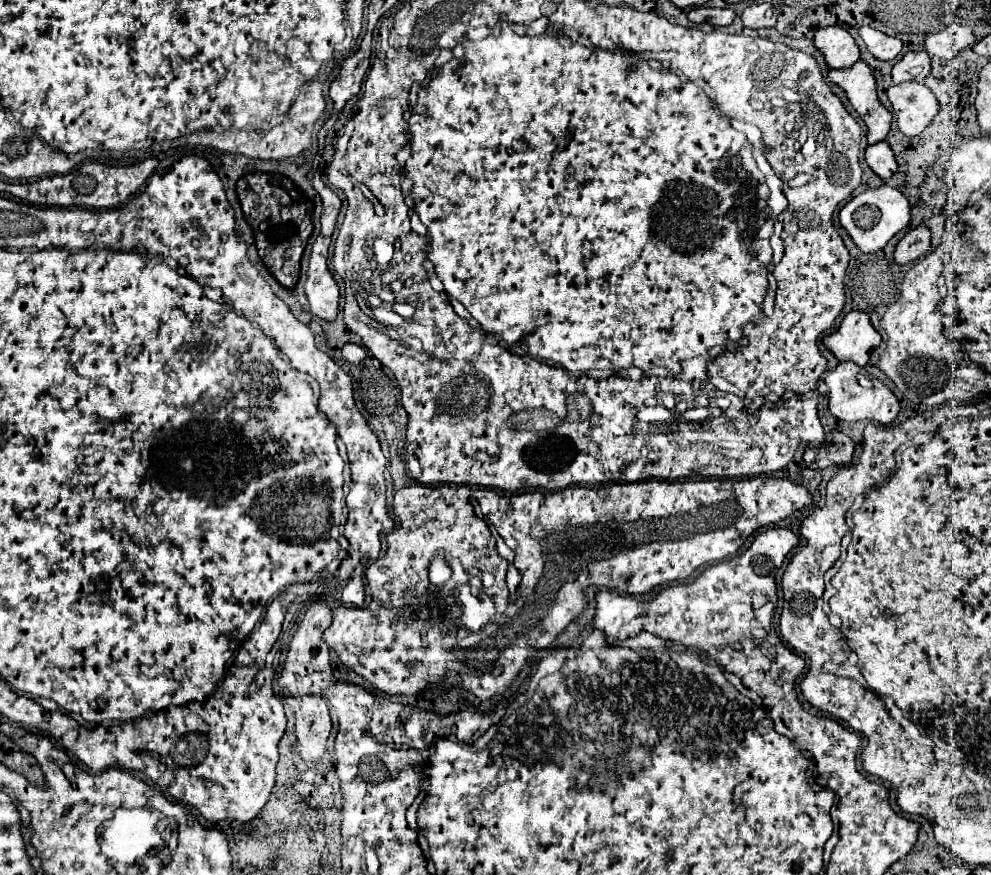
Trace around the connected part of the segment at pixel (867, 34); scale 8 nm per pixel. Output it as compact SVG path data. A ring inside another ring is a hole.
M863 26L859 30L859 36L863 38L867 50L875 58L879 58L879 60L893 60L893 58L897 58L899 52L901 52L901 46L903 46L899 38L887 36L887 34L883 34L883 32L879 32L879 30L871 28L871 26Z

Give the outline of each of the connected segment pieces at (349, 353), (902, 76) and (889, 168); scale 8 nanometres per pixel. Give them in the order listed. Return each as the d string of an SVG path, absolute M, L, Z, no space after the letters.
M343 344L341 346L341 354L351 364L363 364L365 358L367 358L365 348L363 346L357 346L357 344Z
M907 52L895 66L893 66L893 82L923 82L929 74L931 64L927 52Z
M885 140L883 142L877 142L875 146L869 146L865 150L865 162L883 180L889 178L893 172L897 172L897 160L893 156L891 146Z

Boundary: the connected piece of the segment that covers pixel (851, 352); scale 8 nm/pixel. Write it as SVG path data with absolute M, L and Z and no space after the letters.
M851 310L845 314L839 330L823 338L823 344L839 360L851 360L859 366L865 366L871 352L881 344L881 334L873 328L863 310Z

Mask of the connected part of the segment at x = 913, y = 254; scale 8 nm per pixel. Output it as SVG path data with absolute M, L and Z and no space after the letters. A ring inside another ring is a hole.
M921 224L913 230L909 230L899 244L895 246L895 262L897 264L909 264L919 260L921 256L925 256L931 250L931 230Z

